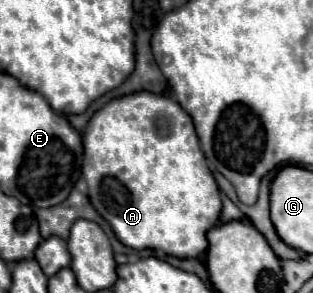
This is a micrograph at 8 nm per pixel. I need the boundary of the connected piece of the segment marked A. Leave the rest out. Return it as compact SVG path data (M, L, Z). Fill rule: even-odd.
M149 91L113 99L89 119L83 131L83 147L81 171L89 185L89 199L125 247L161 249L183 259L207 251L207 231L219 225L221 193L205 163L193 121L177 101Z

